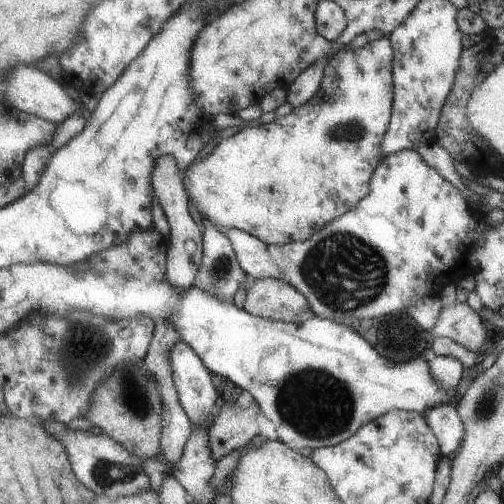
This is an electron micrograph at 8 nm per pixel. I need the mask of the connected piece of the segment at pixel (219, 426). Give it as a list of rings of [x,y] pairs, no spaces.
[[[226,402],[220,409],[218,418],[214,418],[208,430],[208,444],[216,462],[258,436],[254,419],[260,410],[258,404],[250,404],[243,410],[235,408],[234,402]]]

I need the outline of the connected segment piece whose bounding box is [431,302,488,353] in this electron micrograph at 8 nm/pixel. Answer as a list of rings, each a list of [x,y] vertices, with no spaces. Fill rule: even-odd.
[[[458,302],[440,309],[438,322],[434,324],[431,334],[434,338],[450,338],[475,353],[476,348],[480,348],[484,340],[488,340],[480,316],[470,308],[470,305]]]

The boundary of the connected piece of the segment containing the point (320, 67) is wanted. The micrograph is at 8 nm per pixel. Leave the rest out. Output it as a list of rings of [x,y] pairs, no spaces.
[[[323,58],[314,62],[292,85],[286,88],[287,100],[294,108],[304,105],[317,93],[328,61],[329,58]]]

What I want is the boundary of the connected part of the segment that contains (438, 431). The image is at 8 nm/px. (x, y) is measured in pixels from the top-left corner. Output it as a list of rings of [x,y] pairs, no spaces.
[[[438,404],[423,414],[442,444],[443,456],[452,457],[464,440],[464,424],[454,404]]]

